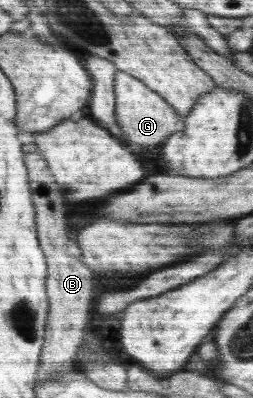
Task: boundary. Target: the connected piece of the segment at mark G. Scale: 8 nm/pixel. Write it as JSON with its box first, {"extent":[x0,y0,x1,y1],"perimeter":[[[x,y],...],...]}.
{"extent":[114,70,185,149],"perimeter":[[[117,70],[115,75],[115,108],[114,108],[114,119],[116,119],[116,125],[120,127],[120,133],[122,133],[121,139],[124,139],[133,147],[139,149],[159,148],[172,133],[180,133],[185,127],[185,118],[180,117],[174,107],[162,99],[160,95],[152,92],[142,81],[132,77],[132,74],[124,73],[123,71]]]}

